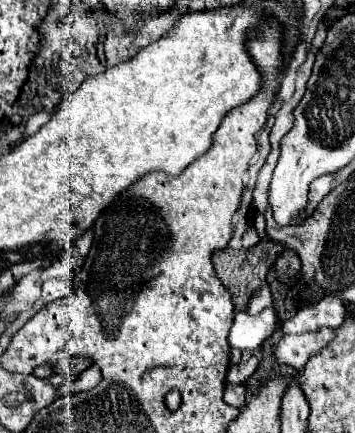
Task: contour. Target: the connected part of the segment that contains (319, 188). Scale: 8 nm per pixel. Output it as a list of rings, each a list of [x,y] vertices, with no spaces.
[[[319,176],[315,182],[311,182],[311,188],[309,188],[309,202],[307,202],[307,208],[311,206],[311,200],[317,200],[317,198],[323,198],[325,194],[331,192],[333,188],[333,176]]]

